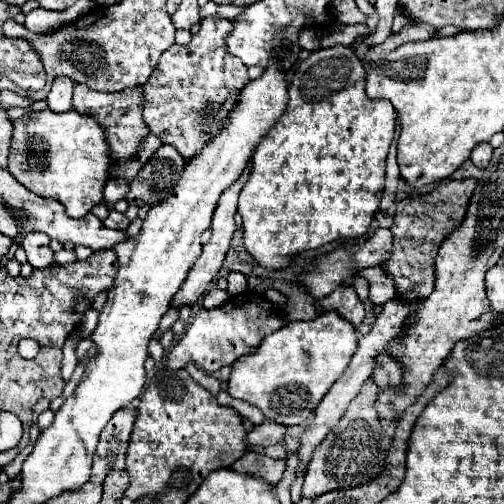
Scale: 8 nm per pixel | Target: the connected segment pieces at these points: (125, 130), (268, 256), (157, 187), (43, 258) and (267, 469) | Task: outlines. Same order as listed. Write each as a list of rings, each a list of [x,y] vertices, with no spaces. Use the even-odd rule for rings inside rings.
[[[74,86],[74,108],[76,112],[84,116],[96,118],[106,134],[106,142],[110,146],[112,160],[130,160],[136,156],[136,152],[142,148],[142,140],[150,134],[150,128],[146,128],[146,122],[142,120],[142,86],[138,88],[126,88],[126,92],[114,92],[114,94],[102,94],[88,90],[86,86]]]
[[[336,44],[332,48],[320,48],[318,52],[312,52],[306,60],[302,60],[294,72],[292,84],[290,84],[290,102],[288,108],[284,112],[284,116],[274,124],[274,128],[270,128],[270,132],[262,138],[262,142],[258,144],[258,148],[252,154],[252,170],[250,170],[250,178],[244,184],[242,192],[240,192],[240,200],[238,200],[238,212],[244,220],[244,246],[246,250],[258,260],[258,264],[262,264],[264,268],[284,268],[290,264],[290,258],[302,250],[308,248],[318,248],[326,242],[338,240],[338,238],[356,238],[366,234],[374,212],[380,206],[380,198],[382,198],[382,190],[384,190],[384,170],[386,170],[386,156],[388,156],[388,148],[394,136],[394,122],[396,122],[396,110],[390,104],[390,100],[370,100],[366,96],[366,70],[364,64],[358,60],[356,52],[346,46],[346,44]]]
[[[160,146],[160,150],[146,162],[138,178],[130,184],[126,200],[132,206],[154,206],[162,202],[174,184],[178,184],[184,168],[184,158],[174,146]]]
[[[28,232],[22,238],[22,248],[28,254],[28,262],[34,268],[48,268],[54,258],[52,258],[52,250],[50,250],[50,238],[42,232]]]
[[[246,452],[230,468],[236,470],[236,472],[244,472],[244,474],[256,474],[256,476],[268,480],[270,484],[276,484],[282,478],[282,472],[286,468],[286,462],[284,460],[280,460],[280,462],[278,460],[272,460],[266,454]]]

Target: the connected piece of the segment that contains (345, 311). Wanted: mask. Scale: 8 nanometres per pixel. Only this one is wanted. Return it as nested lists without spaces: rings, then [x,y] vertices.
[[[338,286],[330,296],[316,302],[318,314],[328,312],[330,308],[336,310],[342,318],[350,320],[354,326],[360,326],[360,322],[364,320],[364,302],[358,300],[354,288]]]

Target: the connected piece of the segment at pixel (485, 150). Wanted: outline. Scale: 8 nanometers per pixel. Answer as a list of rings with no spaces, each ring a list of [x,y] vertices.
[[[480,142],[480,144],[472,150],[470,160],[474,162],[474,166],[478,166],[478,168],[486,168],[486,164],[490,162],[492,152],[494,152],[494,148],[490,146],[490,142]]]

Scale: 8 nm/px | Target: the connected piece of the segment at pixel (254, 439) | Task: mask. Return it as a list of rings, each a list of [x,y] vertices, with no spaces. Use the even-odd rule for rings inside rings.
[[[264,420],[260,426],[254,426],[252,432],[248,432],[246,442],[248,446],[270,446],[270,444],[278,444],[280,438],[284,438],[286,426],[276,424],[272,420]]]

